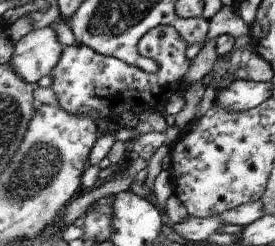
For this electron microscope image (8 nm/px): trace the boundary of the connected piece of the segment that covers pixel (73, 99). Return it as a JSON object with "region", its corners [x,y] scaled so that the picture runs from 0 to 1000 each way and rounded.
{"region":[[[309,183],[229,187],[222,228],[178,309],[193,374],[240,459],[265,472],[331,476],[356,508],[375,484],[429,484],[462,455],[542,455],[556,443],[578,472],[604,472],[600,439],[629,382],[665,382],[658,341],[695,268],[695,244],[644,203],[600,211],[575,252],[575,289],[538,297],[495,268],[462,260],[425,232],[345,211]]]}

